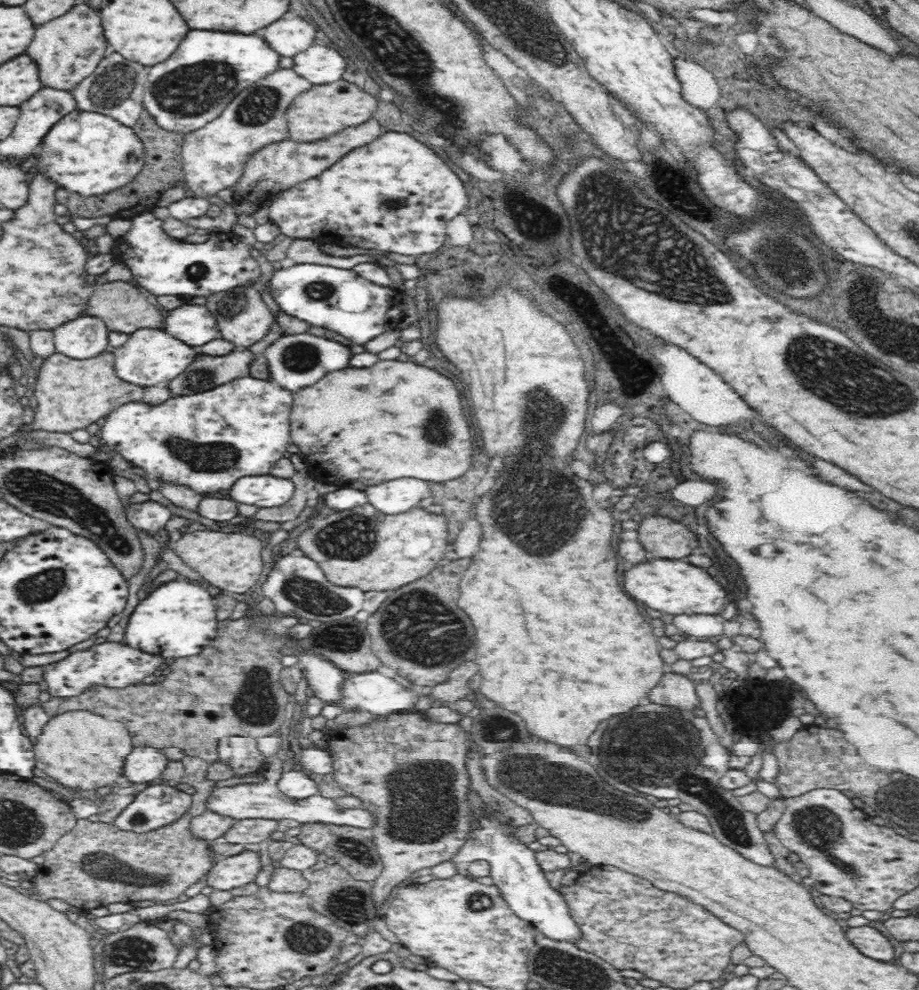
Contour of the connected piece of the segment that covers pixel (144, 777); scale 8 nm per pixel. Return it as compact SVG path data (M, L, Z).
M139 745L127 754L122 773L132 782L152 782L161 778L168 762L163 750Z

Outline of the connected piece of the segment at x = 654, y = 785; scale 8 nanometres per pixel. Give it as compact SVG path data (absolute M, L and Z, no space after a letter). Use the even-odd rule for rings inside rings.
M646 704L646 706L638 706L638 710L630 710L628 714L620 714L618 718L612 718L608 722L608 728L600 742L599 764L602 766L602 770L608 772L610 776L614 776L614 779L624 782L634 790L644 792L648 796L680 798L682 802L689 804L691 810L696 810L708 818L713 835L722 845L729 846L755 864L770 866L774 862L774 857L764 839L764 833L758 828L757 815L748 812L732 790L722 788L720 774L714 772L714 770L730 770L731 756L732 752L718 743L718 737L712 731L706 717L695 716L692 711L686 709L661 704ZM688 776L696 776L696 778L692 778L692 786L696 784L698 792L692 792L694 788L688 786Z

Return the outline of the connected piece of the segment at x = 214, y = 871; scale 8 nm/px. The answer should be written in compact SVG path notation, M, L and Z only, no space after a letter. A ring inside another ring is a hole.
M251 850L222 858L215 862L208 872L206 878L208 886L216 890L230 891L255 883L256 876L262 869L260 861L260 853Z

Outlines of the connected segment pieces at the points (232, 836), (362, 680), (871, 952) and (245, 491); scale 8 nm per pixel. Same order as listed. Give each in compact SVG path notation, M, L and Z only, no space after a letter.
M244 819L233 822L221 841L230 844L256 844L266 840L272 832L278 830L278 821L270 819Z
M366 672L366 674L351 674L348 682L344 683L341 688L341 705L332 705L326 703L322 708L321 715L326 718L336 718L342 712L350 711L350 708L361 708L361 710L370 712L370 714L380 714L386 716L389 714L397 713L398 710L413 709L416 703L420 700L420 695L416 691L416 687L404 687L398 684L392 678L386 678L380 672Z
M870 925L850 927L846 932L846 939L863 956L873 958L874 961L892 961L894 959L893 944L879 930Z
M270 473L264 476L244 476L230 498L238 504L251 504L258 508L274 508L289 501L294 492L294 483L290 479L278 478Z

